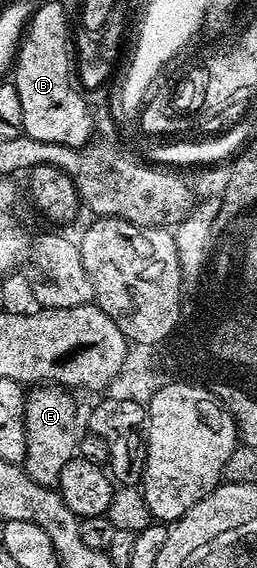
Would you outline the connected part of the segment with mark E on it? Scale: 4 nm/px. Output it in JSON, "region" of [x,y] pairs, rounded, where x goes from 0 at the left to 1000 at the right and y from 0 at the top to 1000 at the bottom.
{"region":[[[171,676],[105,688],[93,704],[93,759],[101,796],[86,815],[93,829],[167,856],[230,857],[241,824],[300,805],[296,708],[245,680]]]}

